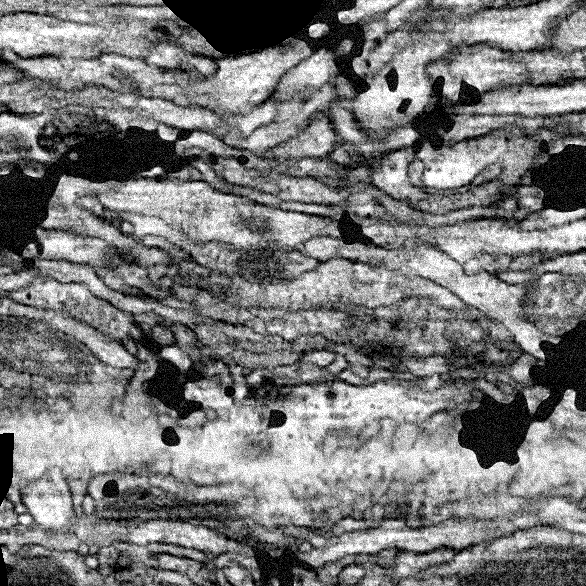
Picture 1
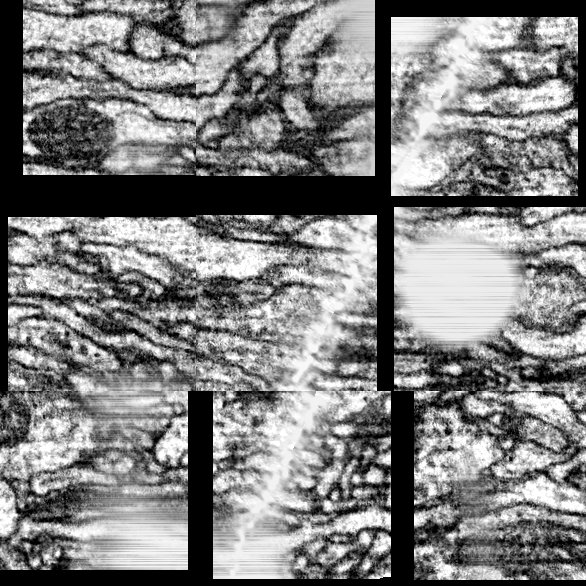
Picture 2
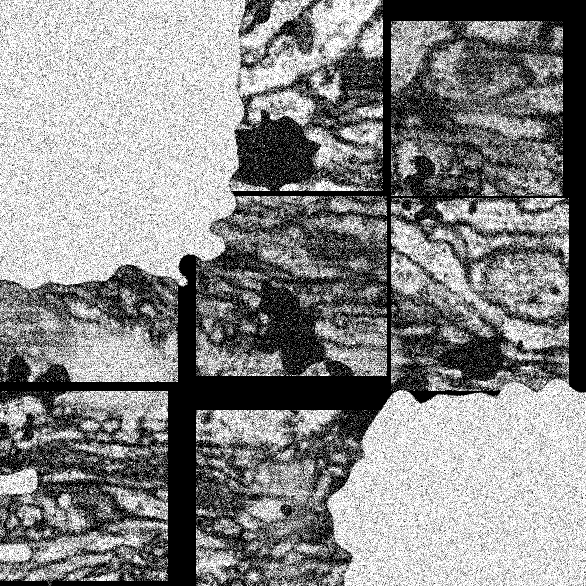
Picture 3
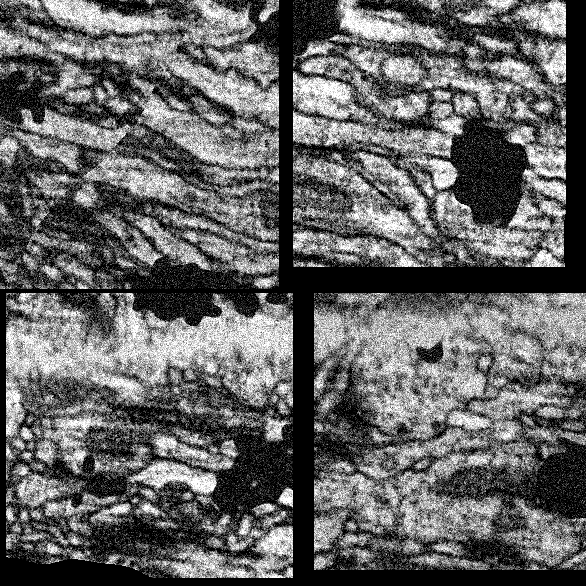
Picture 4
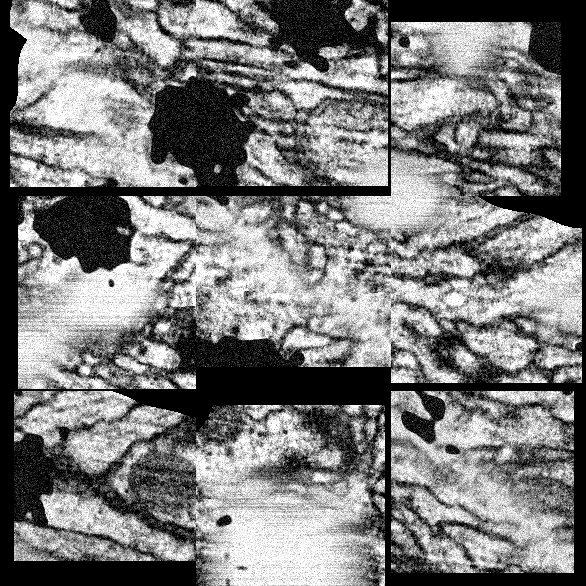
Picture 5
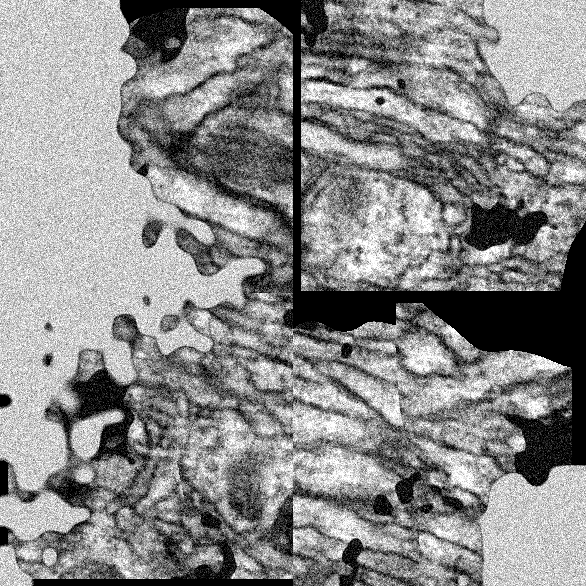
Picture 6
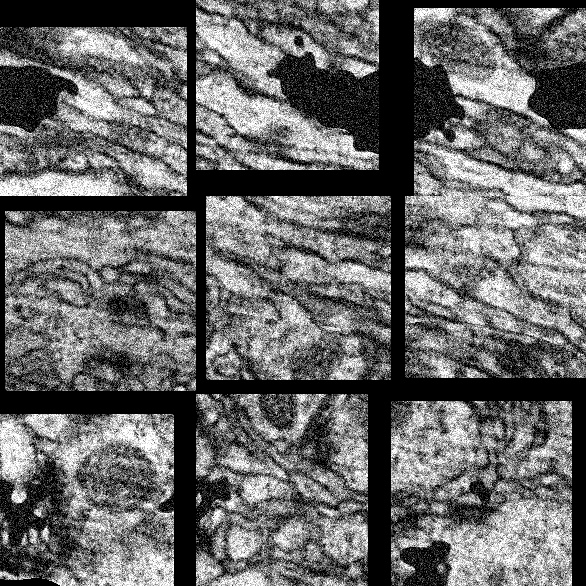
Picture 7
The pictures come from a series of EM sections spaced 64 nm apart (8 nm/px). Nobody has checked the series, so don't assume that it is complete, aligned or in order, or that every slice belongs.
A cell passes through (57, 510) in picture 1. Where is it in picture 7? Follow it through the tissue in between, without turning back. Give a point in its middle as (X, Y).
(18, 460)

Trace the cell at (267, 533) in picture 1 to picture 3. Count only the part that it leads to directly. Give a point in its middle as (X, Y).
(228, 528)

